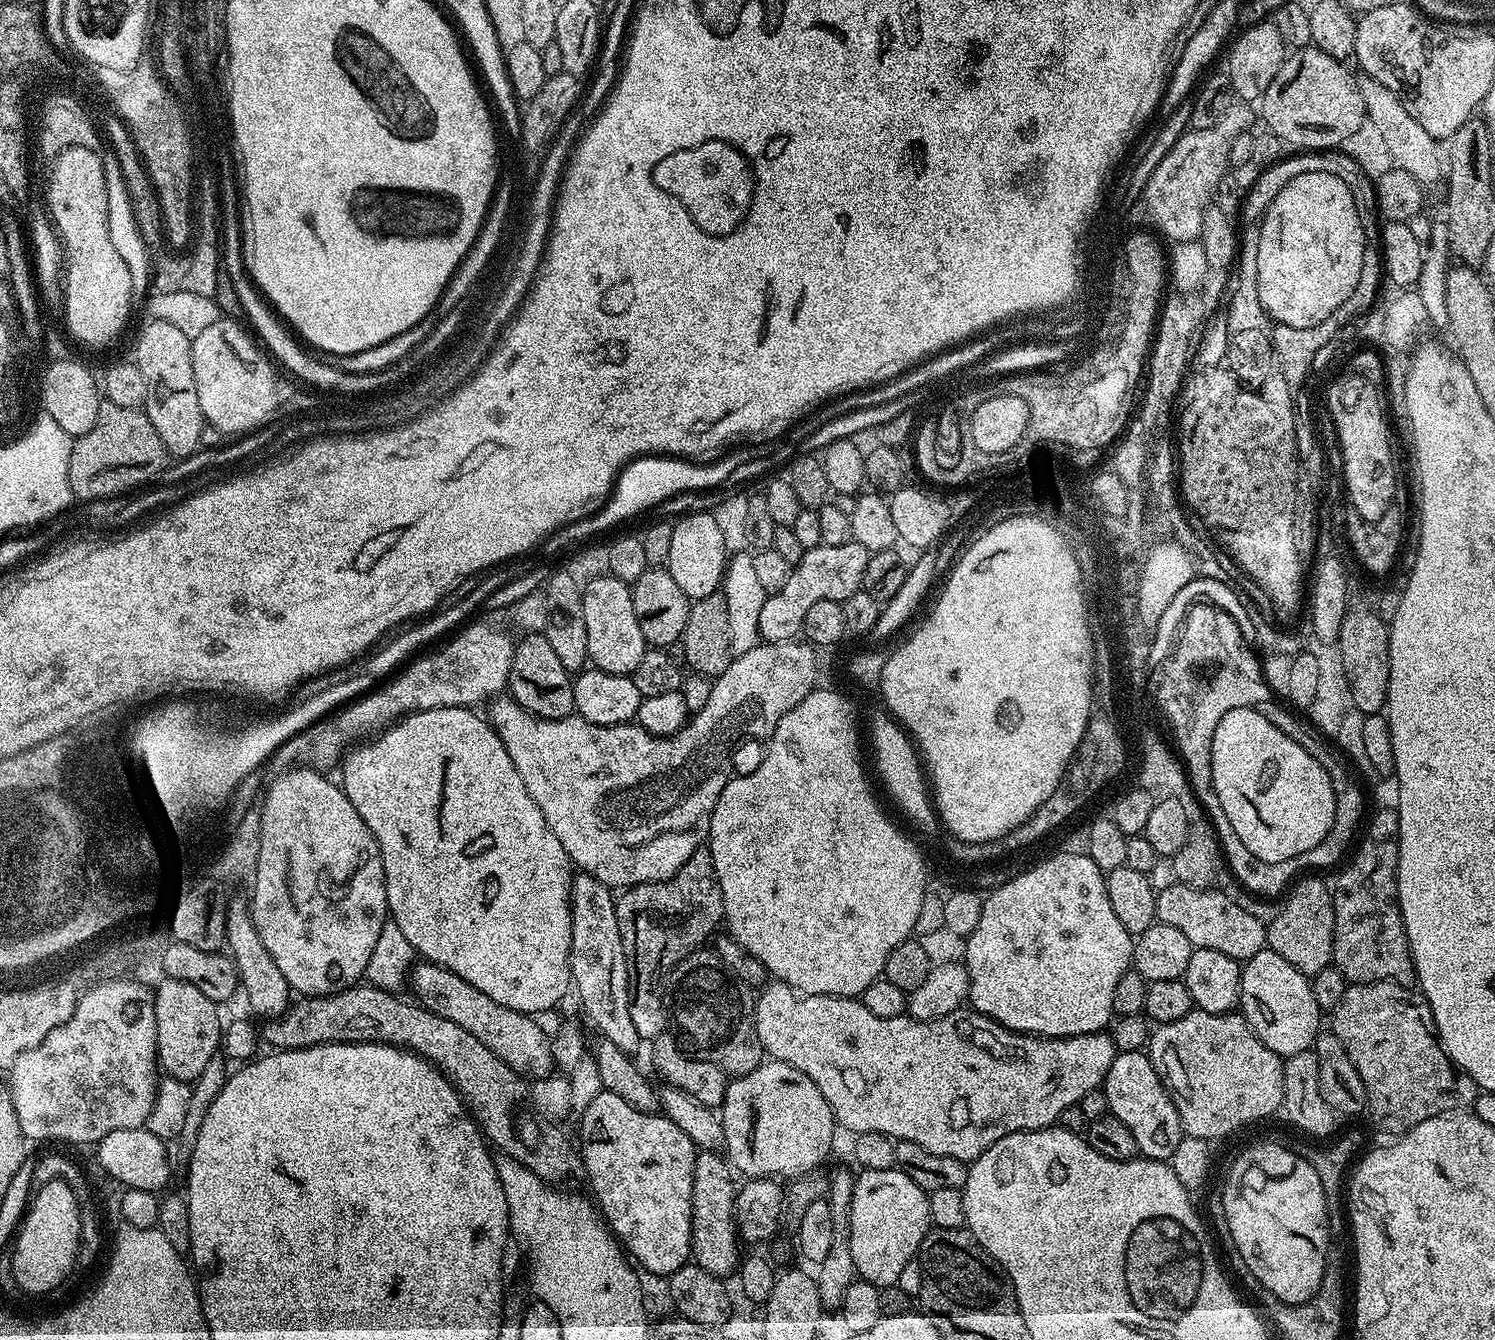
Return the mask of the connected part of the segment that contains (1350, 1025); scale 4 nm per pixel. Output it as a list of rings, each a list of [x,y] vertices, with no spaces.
[[[1379,980],[1373,984],[1349,983],[1342,994],[1342,1002],[1338,1002],[1331,1016],[1330,1031],[1339,1038],[1342,1046],[1346,1046],[1346,1054],[1350,1054],[1350,1062],[1354,1062],[1366,1086],[1367,1115],[1372,1115],[1373,1122],[1382,1131],[1403,1134],[1418,1122],[1426,1122],[1426,1118],[1443,1112],[1468,1110],[1475,1105],[1478,1089],[1474,1078],[1458,1075],[1440,1044],[1428,1001],[1419,991],[1392,980]]]

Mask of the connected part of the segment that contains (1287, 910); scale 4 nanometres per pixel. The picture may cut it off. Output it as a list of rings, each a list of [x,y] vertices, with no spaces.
[[[1300,878],[1291,885],[1288,901],[1280,908],[1266,928],[1266,944],[1271,951],[1282,954],[1290,966],[1309,978],[1332,964],[1334,946],[1334,902],[1332,888],[1320,880]]]

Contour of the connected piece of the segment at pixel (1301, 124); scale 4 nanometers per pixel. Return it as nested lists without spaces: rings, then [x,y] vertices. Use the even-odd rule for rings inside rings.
[[[1314,46],[1297,48],[1285,55],[1274,82],[1266,86],[1266,94],[1258,101],[1264,115],[1263,127],[1285,145],[1293,144],[1296,150],[1335,149],[1366,119],[1355,75],[1344,68],[1347,67],[1341,61]]]

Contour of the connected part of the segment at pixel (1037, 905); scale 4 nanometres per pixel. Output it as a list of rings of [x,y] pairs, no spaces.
[[[1060,852],[1041,864],[1025,870],[1021,876],[1000,884],[992,893],[983,897],[981,917],[978,926],[966,937],[967,944],[962,962],[968,967],[970,990],[967,1003],[971,1011],[981,1012],[1004,1028],[1015,1032],[1023,1032],[1025,1036],[1077,1036],[1078,1034],[1094,1034],[1103,1032],[1114,1019],[1114,986],[1118,986],[1118,978],[1126,974],[1133,967],[1132,953],[1134,951],[1134,937],[1128,933],[1126,926],[1118,922],[1118,914],[1114,914],[1114,906],[1110,906],[1108,897],[1108,882],[1105,873],[1092,861],[1087,854],[1078,852]]]

